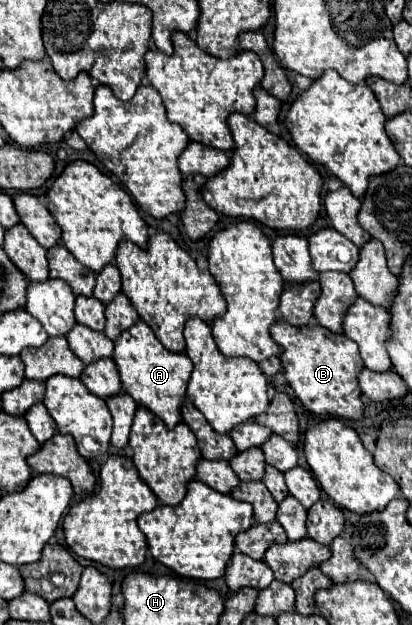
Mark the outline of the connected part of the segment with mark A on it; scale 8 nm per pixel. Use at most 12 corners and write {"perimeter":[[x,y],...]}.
{"perimeter":[[138,321],[114,341],[124,393],[168,429],[192,361]]}

